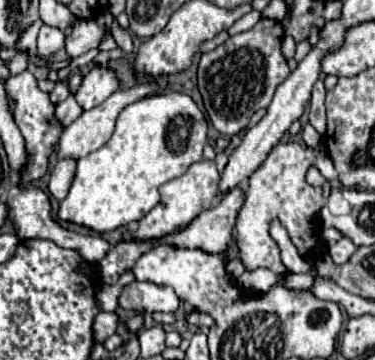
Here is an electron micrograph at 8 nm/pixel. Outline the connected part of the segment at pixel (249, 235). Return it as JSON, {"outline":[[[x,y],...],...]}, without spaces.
{"outline":[[[279,142],[261,164],[257,172],[251,174],[245,188],[245,204],[239,212],[235,226],[235,240],[239,248],[239,258],[245,270],[269,268],[275,274],[285,274],[287,268],[281,262],[279,246],[269,234],[269,226],[273,220],[279,220],[287,232],[299,254],[307,260],[315,260],[323,254],[323,242],[317,238],[319,230],[319,210],[326,204],[321,188],[309,186],[305,182],[307,170],[315,164],[315,150],[301,146],[299,142]]]}

